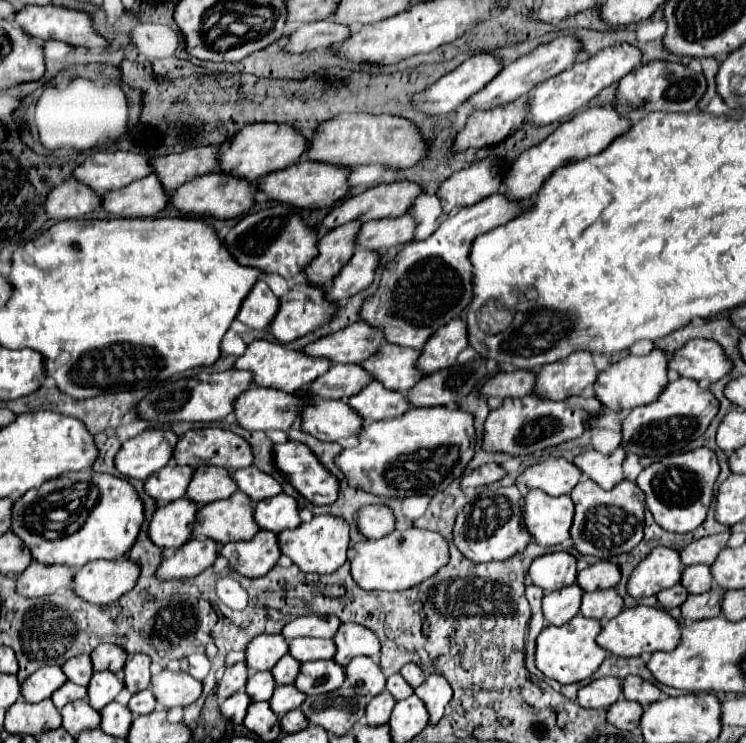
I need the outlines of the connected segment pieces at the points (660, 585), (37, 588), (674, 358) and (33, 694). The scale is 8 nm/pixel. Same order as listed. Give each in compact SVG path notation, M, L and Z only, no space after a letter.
M658 546L652 550L630 574L626 584L626 592L632 598L656 596L660 590L666 590L678 584L684 564L676 550L668 550L666 546Z
M32 562L22 574L18 574L16 592L24 598L50 596L60 588L70 588L74 572L76 570L68 566L40 566L38 562Z
M690 340L682 348L674 350L668 360L668 370L676 372L682 378L716 382L730 370L724 350L716 342L708 340Z
M44 666L20 684L20 692L26 702L36 704L36 702L50 698L52 692L58 690L64 682L66 682L66 678L64 678L64 672L60 666Z

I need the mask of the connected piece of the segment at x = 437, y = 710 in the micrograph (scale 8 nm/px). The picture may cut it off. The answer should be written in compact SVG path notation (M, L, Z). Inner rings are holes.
M432 674L414 692L424 702L426 710L428 710L428 716L430 716L428 724L436 724L444 716L444 708L452 698L450 684L440 674Z

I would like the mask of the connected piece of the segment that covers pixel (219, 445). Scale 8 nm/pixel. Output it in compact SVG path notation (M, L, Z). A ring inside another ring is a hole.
M198 428L198 430L188 430L182 438L178 438L172 458L178 466L220 466L226 470L238 470L238 468L246 468L252 464L252 450L248 446L248 442L228 430L220 430L220 428Z

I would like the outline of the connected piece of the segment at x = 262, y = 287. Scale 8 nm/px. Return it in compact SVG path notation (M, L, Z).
M260 278L254 284L254 290L244 298L240 312L236 316L236 320L240 320L242 324L250 326L252 330L264 330L270 326L272 316L278 310L278 298L274 296L274 292L268 288L268 284Z

